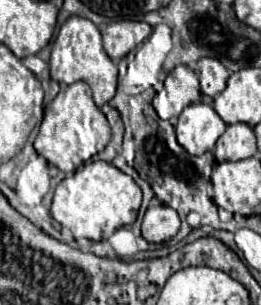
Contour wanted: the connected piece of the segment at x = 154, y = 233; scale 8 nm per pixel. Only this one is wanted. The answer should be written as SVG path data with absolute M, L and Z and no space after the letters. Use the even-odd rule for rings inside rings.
M153 206L147 208L142 224L141 233L147 242L167 242L179 232L179 216L169 206Z

